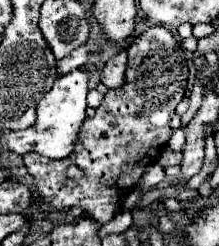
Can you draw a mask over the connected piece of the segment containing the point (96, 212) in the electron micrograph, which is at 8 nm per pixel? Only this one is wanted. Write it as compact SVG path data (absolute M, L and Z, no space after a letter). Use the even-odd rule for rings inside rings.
M152 26L140 34L128 48L126 78L120 88L110 88L96 108L96 116L86 118L74 156L66 160L50 160L28 152L22 156L28 174L34 178L36 196L52 210L68 210L82 206L84 214L98 224L110 222L122 208L124 196L134 190L146 170L154 164L160 150L172 136L170 120L188 86L188 66L178 40L164 26ZM78 164L84 170L80 180L66 176L66 166Z

